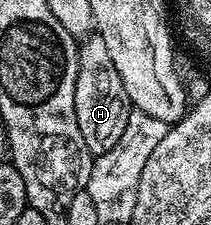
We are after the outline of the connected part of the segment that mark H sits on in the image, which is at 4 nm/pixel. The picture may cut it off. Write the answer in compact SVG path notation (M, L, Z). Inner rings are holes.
M98 33L86 36L79 43L75 108L81 137L85 137L85 145L93 157L113 149L113 145L120 140L133 110L129 97L125 93L125 85L121 82L121 73L117 73L117 65L113 65L113 57L109 57L109 49Z

